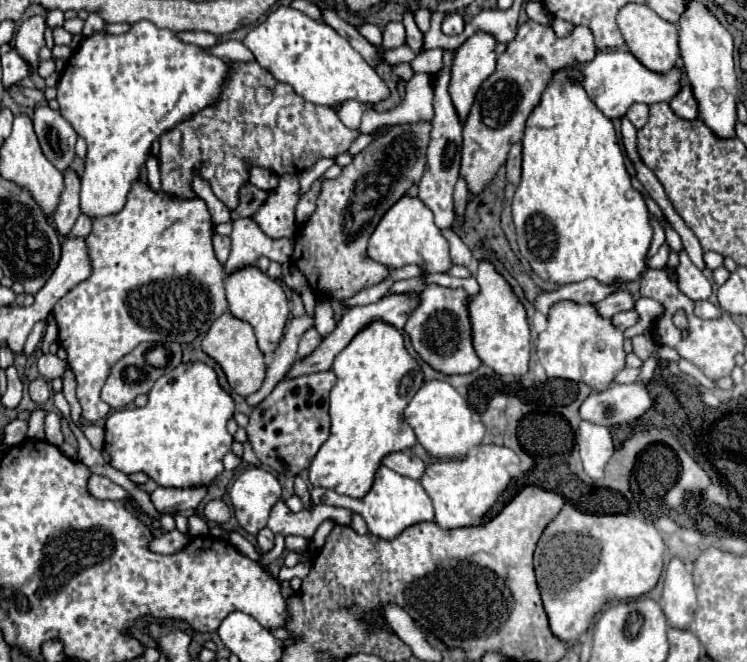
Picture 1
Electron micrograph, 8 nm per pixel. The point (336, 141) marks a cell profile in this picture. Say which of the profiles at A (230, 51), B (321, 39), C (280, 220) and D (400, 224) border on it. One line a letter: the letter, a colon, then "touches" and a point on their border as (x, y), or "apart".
A: touches (242, 61)
B: touches (292, 87)
C: touches (289, 173)
D: apart

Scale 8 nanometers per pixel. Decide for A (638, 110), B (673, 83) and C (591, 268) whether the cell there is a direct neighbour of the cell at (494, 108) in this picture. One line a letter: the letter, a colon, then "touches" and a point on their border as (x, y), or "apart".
A: apart
B: touches (585, 63)
C: touches (539, 98)

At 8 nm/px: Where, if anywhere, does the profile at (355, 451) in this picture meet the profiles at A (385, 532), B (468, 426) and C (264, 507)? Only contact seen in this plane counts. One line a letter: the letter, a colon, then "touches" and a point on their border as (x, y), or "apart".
A: touches (345, 494)
B: touches (405, 418)
C: apart

